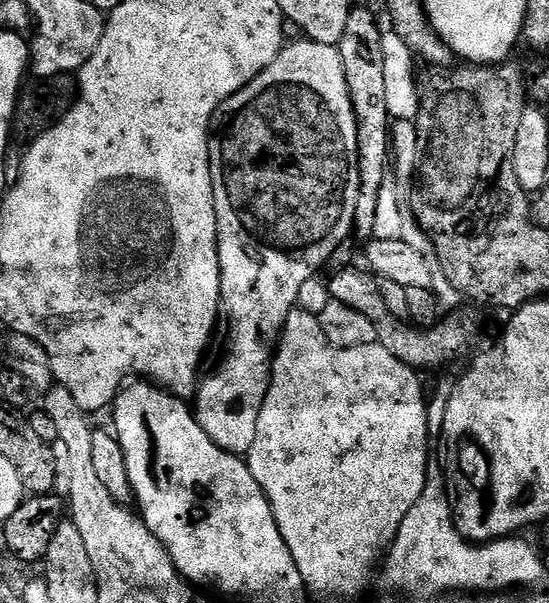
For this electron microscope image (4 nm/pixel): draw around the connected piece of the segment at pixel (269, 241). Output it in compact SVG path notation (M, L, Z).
M304 37L298 38L298 43L282 46L281 51L275 57L275 61L271 61L271 65L267 65L267 69L263 73L256 75L254 79L247 84L243 89L239 89L239 93L235 93L227 101L221 103L219 108L211 120L211 134L209 136L209 160L211 161L211 185L215 193L215 217L217 218L217 252L219 253L219 265L221 266L221 305L223 308L224 318L229 318L229 352L225 355L225 360L221 363L221 368L218 369L214 375L209 375L205 380L200 383L196 388L197 391L197 407L195 403L195 414L199 425L203 429L203 433L207 433L207 437L211 437L211 441L215 441L217 447L222 447L224 451L232 451L234 455L244 456L246 453L254 450L257 442L257 426L259 425L259 413L263 409L263 401L265 394L269 388L269 377L273 374L273 357L275 354L272 346L268 347L265 343L270 345L276 344L280 340L281 333L285 329L285 323L289 320L289 315L298 306L297 298L301 295L301 290L309 283L309 278L332 257L337 251L337 246L344 241L348 235L353 231L353 218L355 217L355 201L359 197L359 157L357 156L357 122L355 121L355 113L351 105L351 97L347 89L347 77L343 73L343 61L341 54L337 51L336 47L331 45L323 45L322 43L314 43L312 39Z

